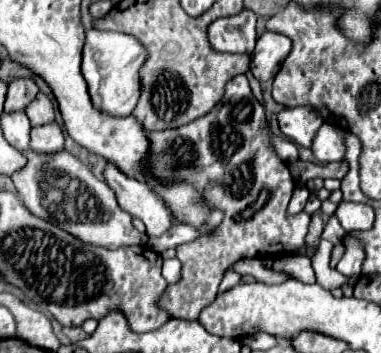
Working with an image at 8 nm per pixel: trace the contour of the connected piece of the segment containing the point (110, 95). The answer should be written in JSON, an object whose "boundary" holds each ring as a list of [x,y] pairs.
{"boundary":[[[89,30],[83,46],[83,78],[89,88],[91,102],[97,110],[111,116],[129,116],[139,98],[139,68],[145,62],[145,48],[133,36],[117,32]]]}

